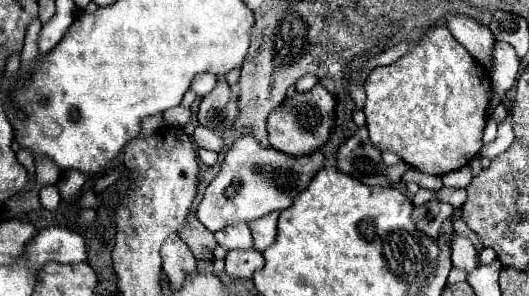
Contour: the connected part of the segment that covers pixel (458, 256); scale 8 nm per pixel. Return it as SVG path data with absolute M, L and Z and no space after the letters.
M456 235L452 241L452 265L464 269L466 273L474 271L478 265L478 255L474 245L462 235Z

